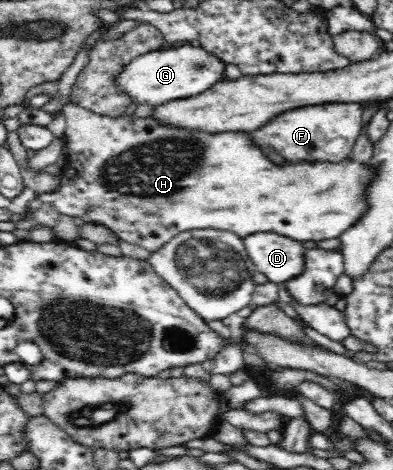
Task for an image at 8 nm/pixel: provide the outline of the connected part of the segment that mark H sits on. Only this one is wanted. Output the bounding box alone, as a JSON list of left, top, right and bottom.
[38,103,377,253]

